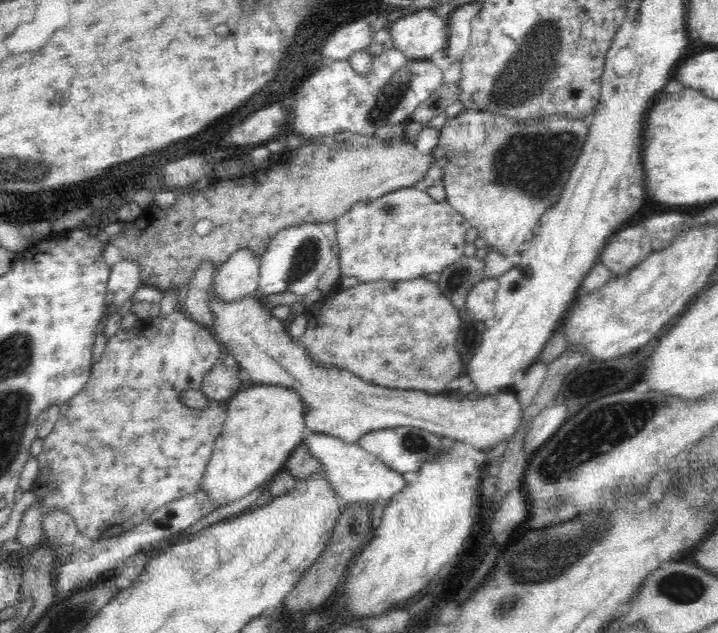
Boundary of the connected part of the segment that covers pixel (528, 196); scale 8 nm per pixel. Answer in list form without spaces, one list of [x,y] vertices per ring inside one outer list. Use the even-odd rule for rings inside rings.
[[[462,111],[444,123],[436,147],[436,152],[444,157],[440,167],[445,200],[470,227],[476,228],[489,249],[504,256],[517,257],[518,248],[528,243],[536,232],[539,219],[562,194],[562,188],[586,143],[591,124],[591,116],[570,119],[565,115],[553,115],[518,121],[481,111]]]

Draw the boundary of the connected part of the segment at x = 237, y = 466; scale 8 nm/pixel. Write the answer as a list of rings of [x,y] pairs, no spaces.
[[[250,384],[231,396],[227,417],[214,441],[209,463],[199,484],[211,504],[228,506],[284,470],[284,463],[311,430],[305,425],[305,404],[292,388],[281,384]]]

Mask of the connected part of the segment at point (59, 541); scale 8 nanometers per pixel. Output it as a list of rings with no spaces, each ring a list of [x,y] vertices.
[[[56,508],[43,515],[43,532],[46,542],[55,548],[72,544],[79,533],[70,513]]]

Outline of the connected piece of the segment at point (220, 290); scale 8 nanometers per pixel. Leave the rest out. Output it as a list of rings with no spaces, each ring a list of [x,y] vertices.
[[[247,248],[238,249],[218,267],[210,288],[211,296],[232,302],[257,295],[260,261],[261,257],[254,256]]]

